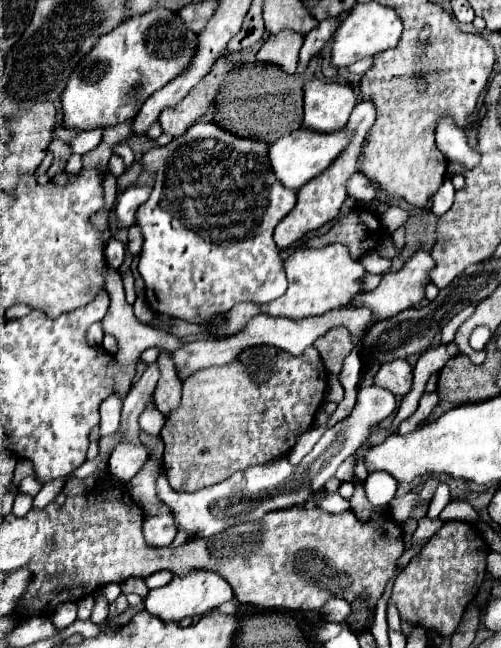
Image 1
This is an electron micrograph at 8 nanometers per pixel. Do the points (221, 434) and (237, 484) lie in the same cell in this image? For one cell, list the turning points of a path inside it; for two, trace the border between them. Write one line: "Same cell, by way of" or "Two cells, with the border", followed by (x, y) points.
Two cells, with the border (198, 490), (208, 488), (213, 484), (223, 482), (223, 480), (228, 480), (235, 472), (246, 470), (251, 466), (263, 465), (272, 462)

